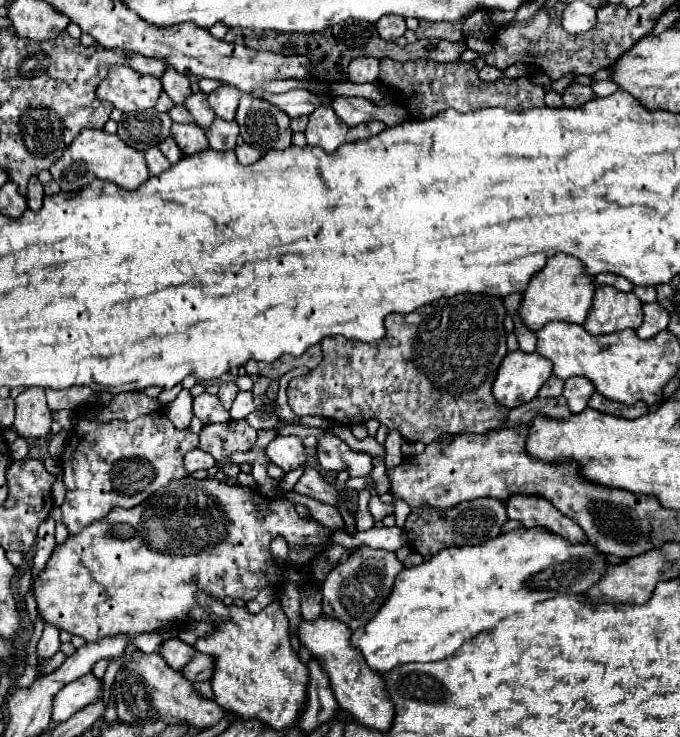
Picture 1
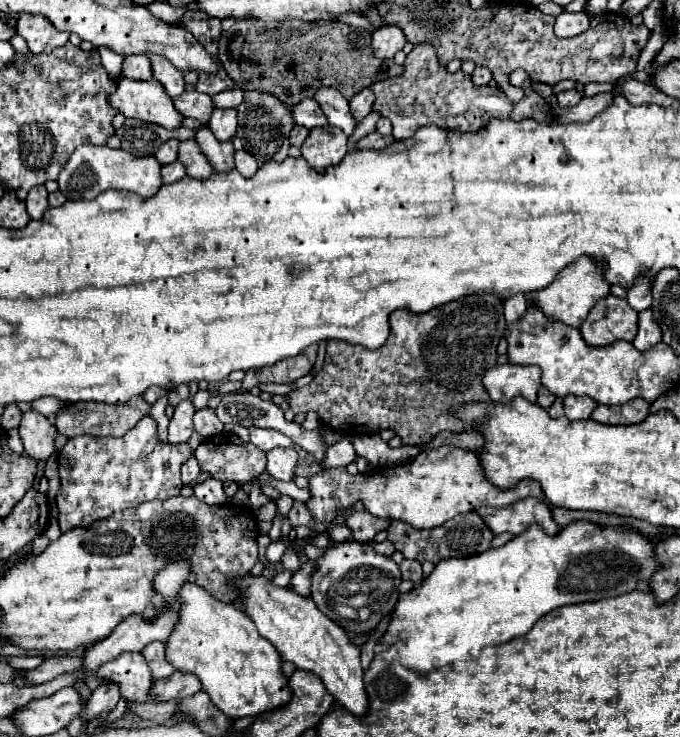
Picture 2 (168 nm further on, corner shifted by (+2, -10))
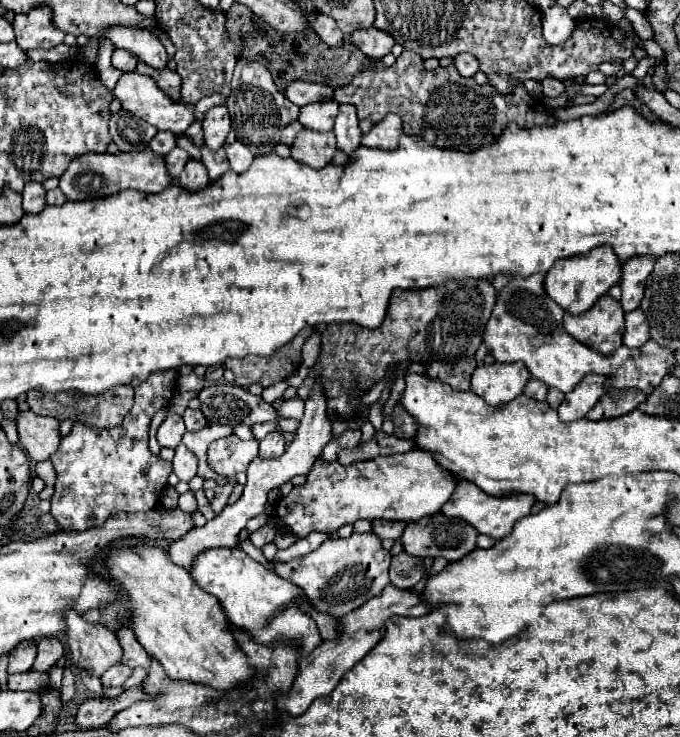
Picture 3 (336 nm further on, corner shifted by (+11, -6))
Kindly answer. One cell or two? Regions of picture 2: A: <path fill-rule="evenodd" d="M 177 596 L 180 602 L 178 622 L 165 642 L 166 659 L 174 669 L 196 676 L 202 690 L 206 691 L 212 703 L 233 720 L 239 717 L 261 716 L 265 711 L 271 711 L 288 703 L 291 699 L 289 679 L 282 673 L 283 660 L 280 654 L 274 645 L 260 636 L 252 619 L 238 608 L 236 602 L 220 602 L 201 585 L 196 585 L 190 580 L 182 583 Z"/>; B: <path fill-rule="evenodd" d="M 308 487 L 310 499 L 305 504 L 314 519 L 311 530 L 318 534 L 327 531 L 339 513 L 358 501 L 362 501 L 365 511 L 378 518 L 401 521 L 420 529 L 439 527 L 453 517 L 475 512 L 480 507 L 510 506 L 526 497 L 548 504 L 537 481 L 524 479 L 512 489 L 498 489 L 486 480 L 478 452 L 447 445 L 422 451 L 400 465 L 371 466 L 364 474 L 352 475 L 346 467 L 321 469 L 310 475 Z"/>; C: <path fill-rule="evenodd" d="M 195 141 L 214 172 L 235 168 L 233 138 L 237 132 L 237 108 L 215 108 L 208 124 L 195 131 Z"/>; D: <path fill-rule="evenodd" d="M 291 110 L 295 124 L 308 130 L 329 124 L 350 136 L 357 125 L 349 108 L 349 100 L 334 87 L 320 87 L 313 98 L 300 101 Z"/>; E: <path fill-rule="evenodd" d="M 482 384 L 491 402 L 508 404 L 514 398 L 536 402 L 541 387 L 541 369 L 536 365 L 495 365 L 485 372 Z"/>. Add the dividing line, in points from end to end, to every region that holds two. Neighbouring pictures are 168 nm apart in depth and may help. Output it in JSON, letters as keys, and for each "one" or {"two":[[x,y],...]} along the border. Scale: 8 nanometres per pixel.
{"A":"one","B":"one","C":{"two":[[206,125],[219,140],[232,140]]},"D":{"two":[[313,98],[321,111],[329,123]]},"E":"one"}

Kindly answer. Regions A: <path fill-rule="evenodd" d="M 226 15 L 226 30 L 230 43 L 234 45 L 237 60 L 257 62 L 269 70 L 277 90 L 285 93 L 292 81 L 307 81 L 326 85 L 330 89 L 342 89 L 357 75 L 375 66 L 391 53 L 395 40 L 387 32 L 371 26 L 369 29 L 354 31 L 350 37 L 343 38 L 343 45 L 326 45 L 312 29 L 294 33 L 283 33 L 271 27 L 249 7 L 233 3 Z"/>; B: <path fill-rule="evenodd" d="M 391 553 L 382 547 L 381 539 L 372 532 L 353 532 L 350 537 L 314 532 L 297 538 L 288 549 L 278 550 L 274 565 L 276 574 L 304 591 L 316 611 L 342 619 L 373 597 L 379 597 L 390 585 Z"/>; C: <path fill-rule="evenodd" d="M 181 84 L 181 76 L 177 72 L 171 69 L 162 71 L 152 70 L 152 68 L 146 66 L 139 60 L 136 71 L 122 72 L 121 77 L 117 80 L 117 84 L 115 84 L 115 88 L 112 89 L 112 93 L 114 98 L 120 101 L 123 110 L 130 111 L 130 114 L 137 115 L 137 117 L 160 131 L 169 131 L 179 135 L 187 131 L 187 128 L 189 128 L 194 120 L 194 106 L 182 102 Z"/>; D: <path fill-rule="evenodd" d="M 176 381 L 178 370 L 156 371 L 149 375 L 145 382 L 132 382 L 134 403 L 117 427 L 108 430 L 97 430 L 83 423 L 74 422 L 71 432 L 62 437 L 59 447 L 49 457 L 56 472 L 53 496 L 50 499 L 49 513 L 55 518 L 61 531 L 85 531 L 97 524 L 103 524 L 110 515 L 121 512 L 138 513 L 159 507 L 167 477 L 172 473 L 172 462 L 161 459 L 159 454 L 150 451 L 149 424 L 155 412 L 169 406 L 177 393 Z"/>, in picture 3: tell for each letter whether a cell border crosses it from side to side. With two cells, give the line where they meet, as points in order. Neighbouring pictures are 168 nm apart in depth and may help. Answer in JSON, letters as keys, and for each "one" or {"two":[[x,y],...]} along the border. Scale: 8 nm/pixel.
{"A":{"two":[[349,37],[366,56],[376,61]]},"B":{"two":[[331,535],[316,548],[305,554],[296,556],[286,562],[274,562]]},"C":{"two":[[136,69],[138,72],[148,74],[174,101],[181,102]]},"D":"one"}

